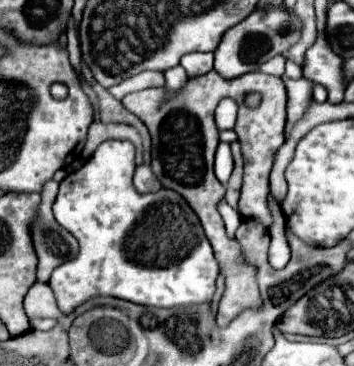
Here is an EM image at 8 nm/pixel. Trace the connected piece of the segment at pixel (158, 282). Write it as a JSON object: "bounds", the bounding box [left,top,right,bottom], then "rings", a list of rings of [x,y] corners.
{"bounds":[49,141,219,313],"rings":[[[105,141],[81,169],[69,173],[59,187],[59,195],[53,203],[53,215],[57,223],[79,241],[81,247],[79,255],[57,267],[49,279],[49,287],[55,291],[63,313],[71,313],[77,305],[95,295],[119,297],[131,303],[155,307],[201,305],[209,303],[215,295],[219,265],[197,215],[189,209],[185,199],[173,191],[159,189],[157,193],[139,195],[131,183],[133,171],[133,145],[129,141]]]}

